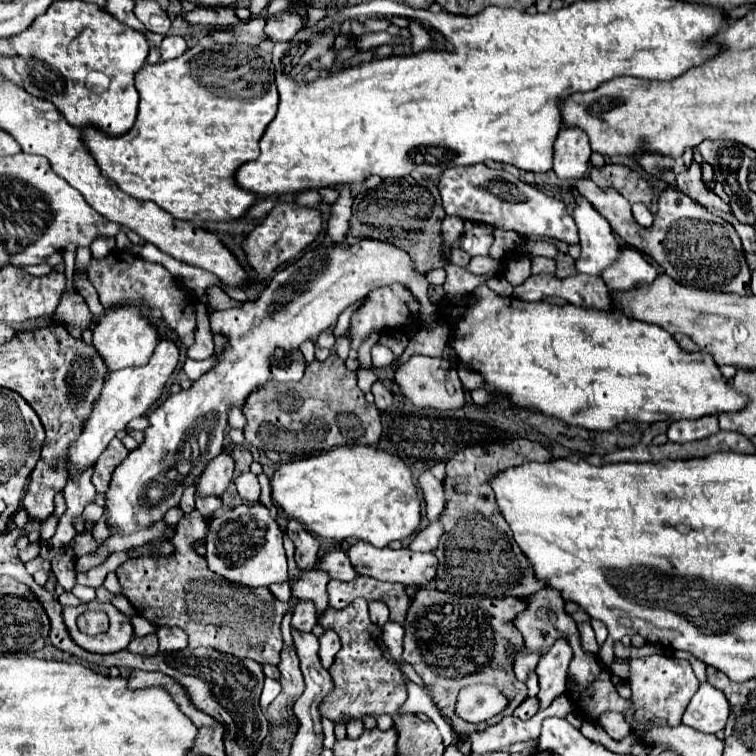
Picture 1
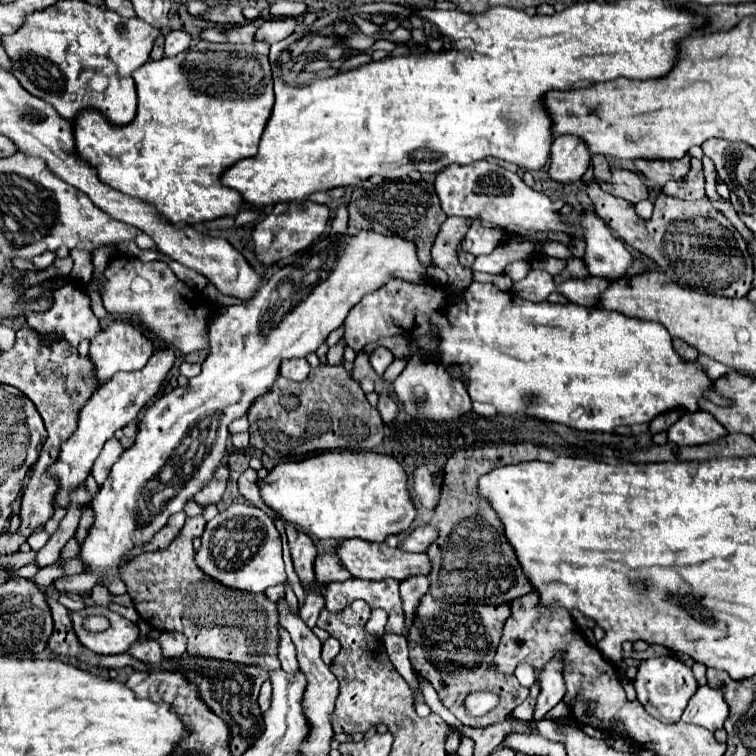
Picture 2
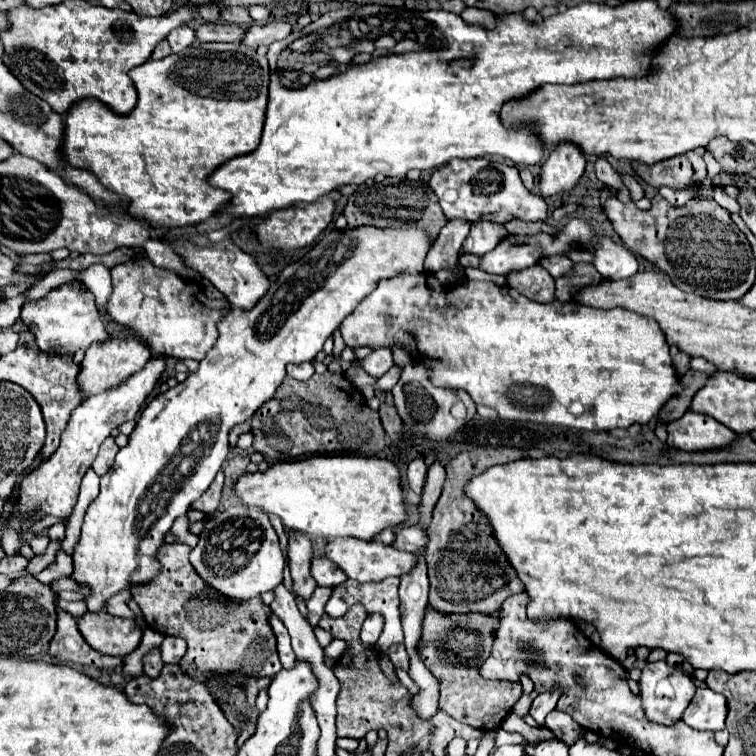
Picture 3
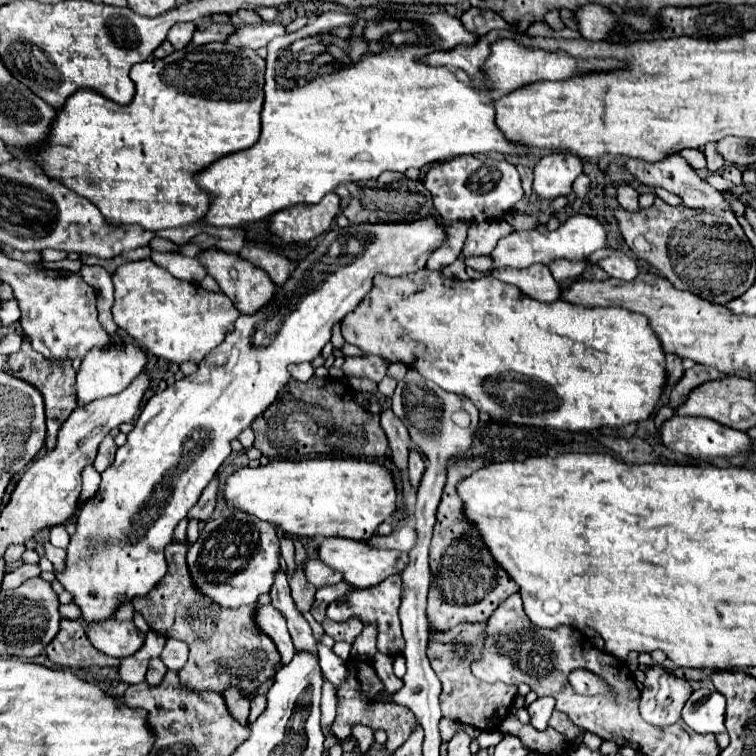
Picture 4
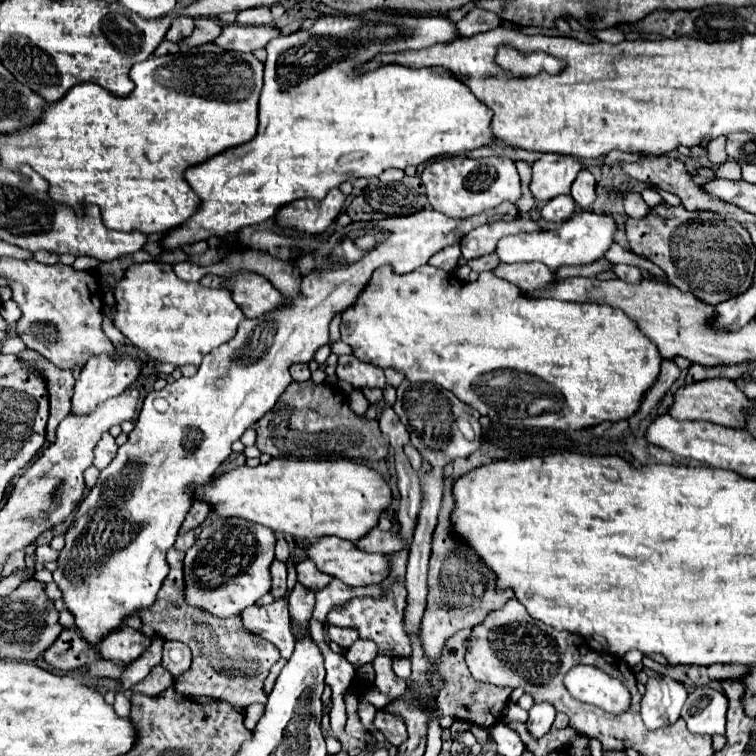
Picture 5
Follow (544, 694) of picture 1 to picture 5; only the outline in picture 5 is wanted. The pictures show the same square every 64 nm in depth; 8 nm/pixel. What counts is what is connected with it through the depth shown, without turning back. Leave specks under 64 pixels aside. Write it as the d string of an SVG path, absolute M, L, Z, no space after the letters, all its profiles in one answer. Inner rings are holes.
M544 702L544 704L534 704L530 708L530 716L528 716L528 722L526 722L526 728L528 728L528 734L532 738L542 738L544 734L548 734L548 730L552 728L552 722L554 722L554 708L552 704Z

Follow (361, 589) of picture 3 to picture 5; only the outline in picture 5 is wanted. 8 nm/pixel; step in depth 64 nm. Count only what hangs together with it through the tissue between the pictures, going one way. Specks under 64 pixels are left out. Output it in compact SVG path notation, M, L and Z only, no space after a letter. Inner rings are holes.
M396 584L390 588L384 598L356 598L344 606L334 608L328 614L328 624L340 628L356 628L362 640L372 640L378 646L378 654L390 658L408 658L412 654L410 634L404 630L404 614L406 614L406 588Z

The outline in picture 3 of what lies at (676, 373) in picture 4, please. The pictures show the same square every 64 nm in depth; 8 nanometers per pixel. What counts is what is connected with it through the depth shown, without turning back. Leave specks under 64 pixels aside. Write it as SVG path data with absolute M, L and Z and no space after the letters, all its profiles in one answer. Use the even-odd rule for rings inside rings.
M670 348L670 356L672 356L672 366L676 368L678 374L684 374L684 372L690 368L690 366L688 366L690 358L684 356L684 352L680 352L678 348Z

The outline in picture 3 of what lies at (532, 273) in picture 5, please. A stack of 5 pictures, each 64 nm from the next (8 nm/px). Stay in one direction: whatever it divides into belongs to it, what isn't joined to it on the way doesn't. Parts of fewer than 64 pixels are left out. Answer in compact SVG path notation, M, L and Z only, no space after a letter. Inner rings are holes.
M534 264L520 272L508 272L506 284L534 302L554 302L556 300L554 278L540 264Z

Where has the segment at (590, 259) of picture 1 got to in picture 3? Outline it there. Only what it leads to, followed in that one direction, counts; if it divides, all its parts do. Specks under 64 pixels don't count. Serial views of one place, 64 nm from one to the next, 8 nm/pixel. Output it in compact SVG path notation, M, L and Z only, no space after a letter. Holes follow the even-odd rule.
M606 238L598 240L594 246L594 266L608 280L632 278L638 272L638 262L630 250L620 244L614 244Z

